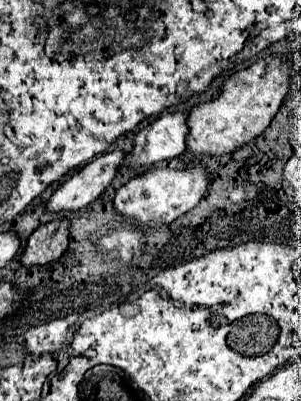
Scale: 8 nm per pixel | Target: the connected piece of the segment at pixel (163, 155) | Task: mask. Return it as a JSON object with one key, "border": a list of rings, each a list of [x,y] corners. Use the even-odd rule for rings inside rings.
{"border":[[[188,113],[160,115],[152,125],[144,127],[136,139],[134,149],[126,155],[124,165],[150,165],[162,159],[172,159],[186,151]]]}

